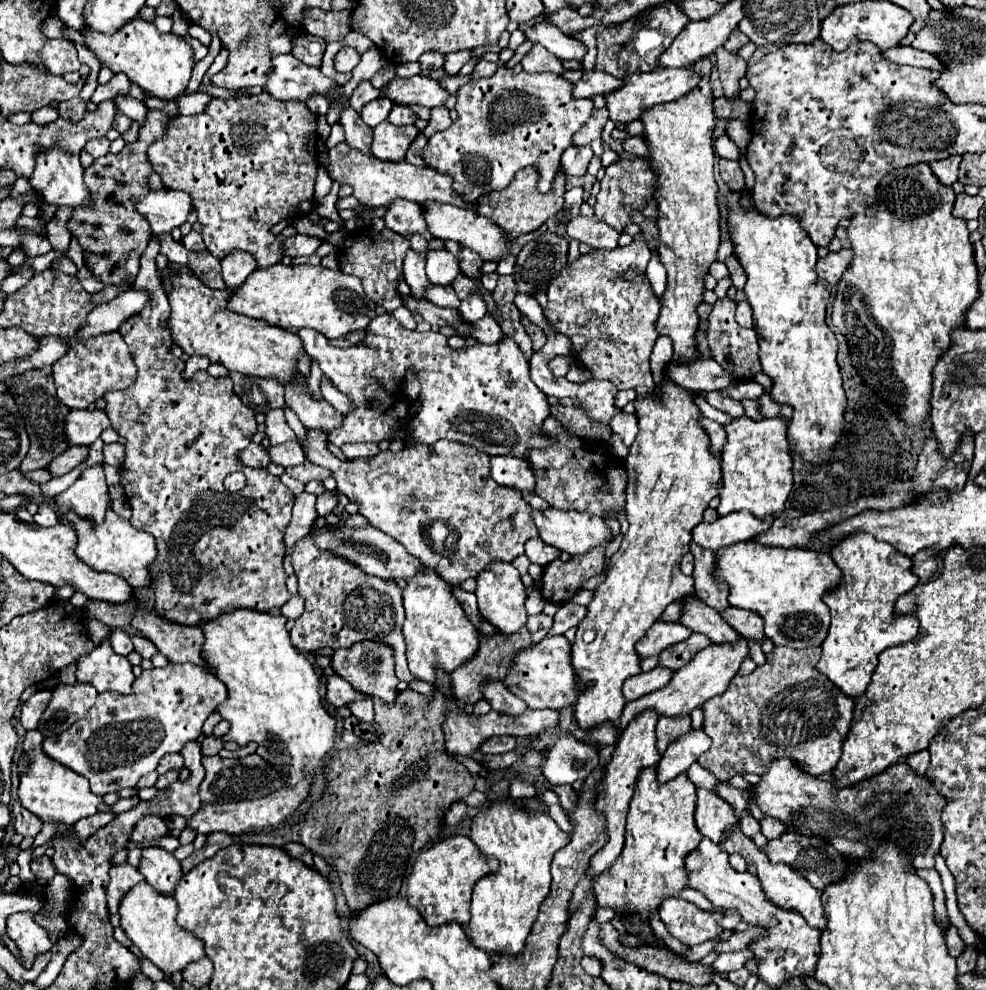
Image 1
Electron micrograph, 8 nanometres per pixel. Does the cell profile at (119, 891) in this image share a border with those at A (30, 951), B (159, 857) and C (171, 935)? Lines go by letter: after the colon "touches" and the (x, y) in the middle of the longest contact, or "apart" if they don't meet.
A: apart
B: touches (140, 874)
C: touches (126, 893)

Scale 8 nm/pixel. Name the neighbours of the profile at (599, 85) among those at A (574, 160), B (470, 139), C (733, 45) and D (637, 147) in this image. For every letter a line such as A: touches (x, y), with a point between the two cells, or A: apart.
A: apart
B: touches (575, 96)
C: apart
D: apart

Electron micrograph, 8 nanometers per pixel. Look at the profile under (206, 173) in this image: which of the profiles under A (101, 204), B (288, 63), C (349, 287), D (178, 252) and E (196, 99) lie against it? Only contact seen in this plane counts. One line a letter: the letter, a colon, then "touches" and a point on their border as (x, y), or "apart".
A: touches (154, 142)
B: touches (283, 100)
C: touches (269, 266)
D: apart
E: touches (198, 113)

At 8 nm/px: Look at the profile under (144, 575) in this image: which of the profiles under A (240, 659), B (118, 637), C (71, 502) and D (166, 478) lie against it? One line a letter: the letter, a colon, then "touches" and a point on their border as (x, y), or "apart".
A: apart
B: apart
C: touches (85, 518)
D: touches (155, 547)

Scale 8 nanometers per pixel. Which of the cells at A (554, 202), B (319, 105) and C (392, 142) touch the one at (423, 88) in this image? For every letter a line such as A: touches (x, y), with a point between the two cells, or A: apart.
A: apart
B: apart
C: apart

